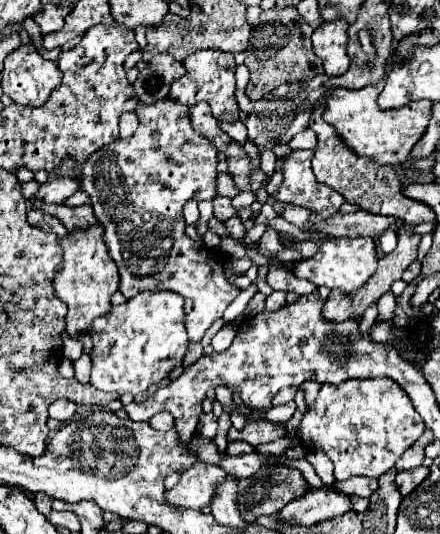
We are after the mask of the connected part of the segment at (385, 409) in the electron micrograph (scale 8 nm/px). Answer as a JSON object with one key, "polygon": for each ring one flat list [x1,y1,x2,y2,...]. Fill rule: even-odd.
{"polygon":[[350,379,336,385,322,385,316,401,304,413,298,439,306,449,322,449,336,467,336,481,354,475,378,479,396,465,400,455,424,433,424,421,412,407,408,395,392,379]]}

